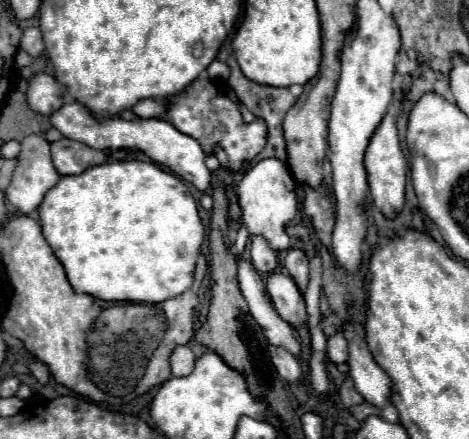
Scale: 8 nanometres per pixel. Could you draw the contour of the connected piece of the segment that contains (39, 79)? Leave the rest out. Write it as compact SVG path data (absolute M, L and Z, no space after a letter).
M36 74L28 86L28 106L42 114L50 116L64 104L64 88L50 74Z

